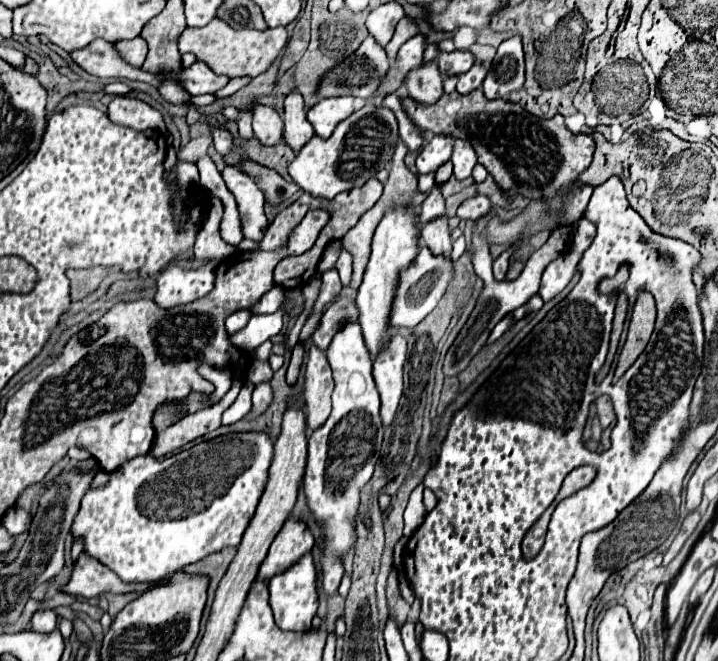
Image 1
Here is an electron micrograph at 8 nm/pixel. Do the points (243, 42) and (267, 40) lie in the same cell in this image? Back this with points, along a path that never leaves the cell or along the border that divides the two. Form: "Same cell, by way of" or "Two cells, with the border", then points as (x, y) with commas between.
Same cell, by way of (255, 38)

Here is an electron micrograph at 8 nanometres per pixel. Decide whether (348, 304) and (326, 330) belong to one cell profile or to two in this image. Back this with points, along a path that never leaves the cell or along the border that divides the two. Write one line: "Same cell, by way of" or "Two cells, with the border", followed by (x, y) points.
Same cell, by way of (336, 313)

